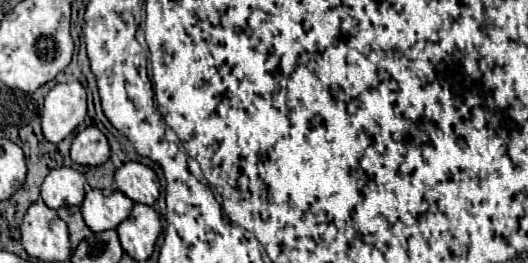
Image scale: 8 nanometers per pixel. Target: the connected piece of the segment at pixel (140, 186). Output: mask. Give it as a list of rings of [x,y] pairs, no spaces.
[[[126,163],[116,171],[116,185],[134,203],[154,205],[160,197],[160,183],[156,173],[142,163]]]

